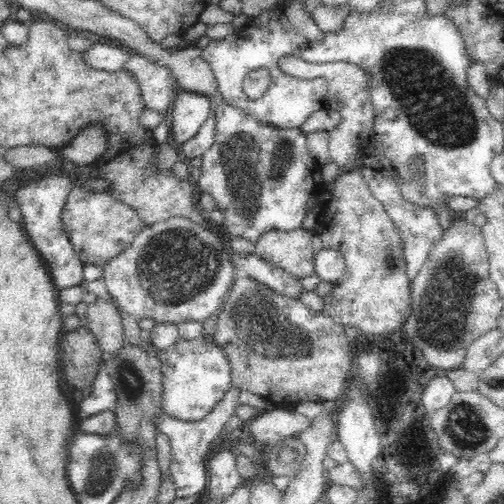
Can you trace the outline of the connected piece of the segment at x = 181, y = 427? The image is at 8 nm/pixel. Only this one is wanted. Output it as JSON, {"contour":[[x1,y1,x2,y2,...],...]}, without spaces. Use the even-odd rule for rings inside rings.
{"contour":[[231,387,223,396,223,399,209,412,202,420,186,422,172,418,168,415,160,415,154,418,154,425,158,432,163,432,170,440,171,456,169,464,170,479,174,481,176,497,188,498,194,494,203,494,206,486,206,464,208,450,213,440,215,440,228,419,234,415,234,408,238,404,239,388]]}

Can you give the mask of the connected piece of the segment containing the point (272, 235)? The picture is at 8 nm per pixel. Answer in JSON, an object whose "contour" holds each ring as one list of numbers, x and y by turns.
{"contour":[[304,227,291,231,269,230,255,242,256,254,265,261,281,268,294,278,303,279,315,273,314,260,316,254,323,249,320,235,317,231,309,231]]}

